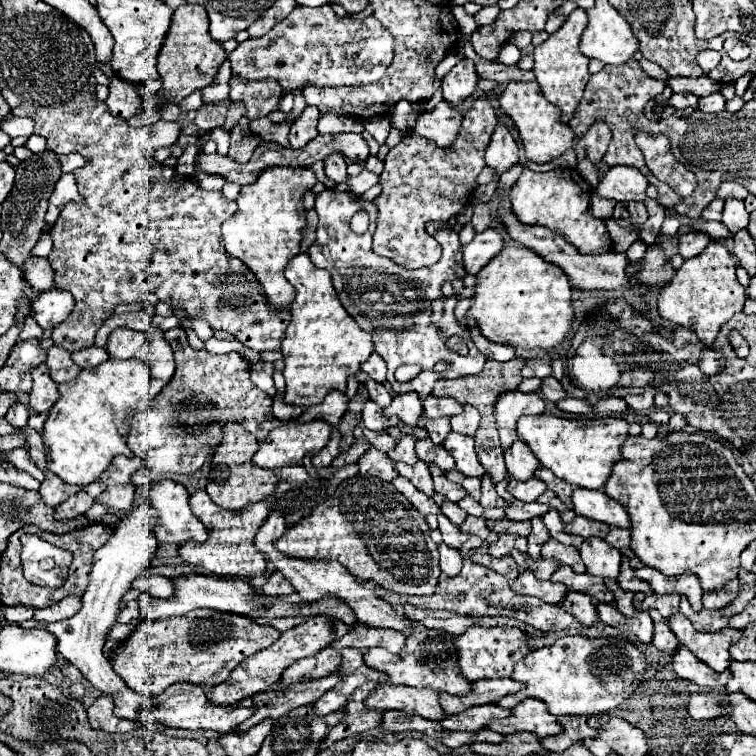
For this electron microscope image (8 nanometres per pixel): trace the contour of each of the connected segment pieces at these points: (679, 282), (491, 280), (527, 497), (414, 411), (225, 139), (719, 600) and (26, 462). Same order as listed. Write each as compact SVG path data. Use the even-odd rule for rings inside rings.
M711 241L701 255L687 259L675 271L669 285L659 289L659 315L679 327L693 329L705 345L711 345L719 333L719 327L729 321L737 311L741 311L747 299L745 287L735 277L735 269L737 261L733 259L733 255L719 241Z
M505 245L475 277L473 305L465 317L473 319L489 341L523 349L551 349L569 333L573 321L569 279L531 249Z
M531 479L531 481L525 481L525 483L521 483L521 481L509 481L509 485L507 485L507 491L515 497L515 499L521 499L521 501L537 501L537 497L543 493L547 489L547 485L543 483L543 481L539 481L539 479Z
M405 393L405 395L397 395L383 413L387 417L397 415L403 423L417 427L417 421L423 415L423 405L421 405L421 399L417 397L417 393Z
M223 128L213 129L201 136L200 139L203 141L203 145L209 140L214 140L218 145L220 145L220 154L224 156L228 154L230 134Z
M733 579L723 589L719 589L719 591L703 593L703 607L707 607L707 609L727 607L737 597L737 591L739 591L739 581Z
M14 449L9 452L5 462L12 463L18 469L29 473L33 478L42 482L45 478L44 473L31 461L28 452L25 449Z

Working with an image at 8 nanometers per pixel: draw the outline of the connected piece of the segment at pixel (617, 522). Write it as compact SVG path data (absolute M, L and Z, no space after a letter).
M575 489L573 491L573 509L577 515L601 521L609 527L629 527L629 515L617 501L607 497L603 491Z

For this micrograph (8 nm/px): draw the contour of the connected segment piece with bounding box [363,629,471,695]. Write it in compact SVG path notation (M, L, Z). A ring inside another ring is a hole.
M415 629L415 633L407 637L405 649L401 649L399 655L393 655L387 649L375 647L375 649L367 649L363 657L367 667L387 673L389 681L395 685L409 685L419 689L429 687L435 691L445 691L449 695L465 695L471 691L471 683L459 671L453 637L447 637L435 629L421 629L421 631Z

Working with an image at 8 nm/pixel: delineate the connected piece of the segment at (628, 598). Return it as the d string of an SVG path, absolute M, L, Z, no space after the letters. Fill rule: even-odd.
M605 579L605 585L607 585L609 591L613 591L613 595L615 595L615 607L617 607L625 617L633 617L633 615L635 615L633 593L623 591L623 589L619 587L619 583L613 581L613 579Z

